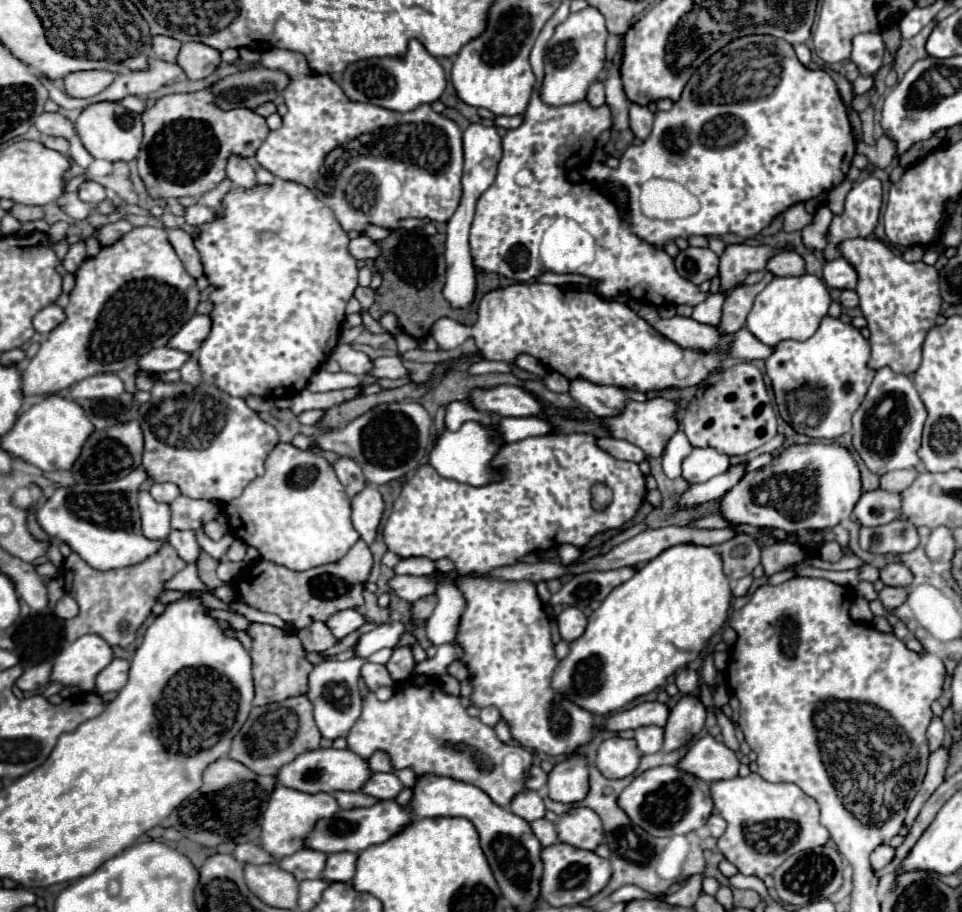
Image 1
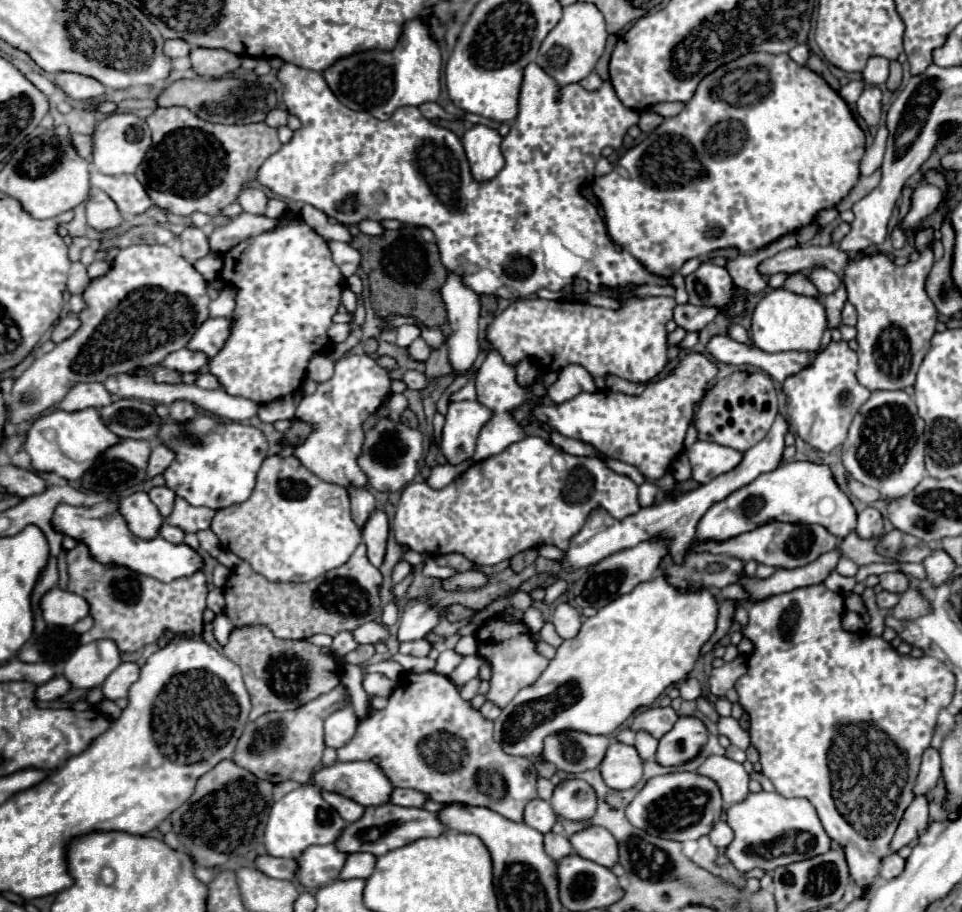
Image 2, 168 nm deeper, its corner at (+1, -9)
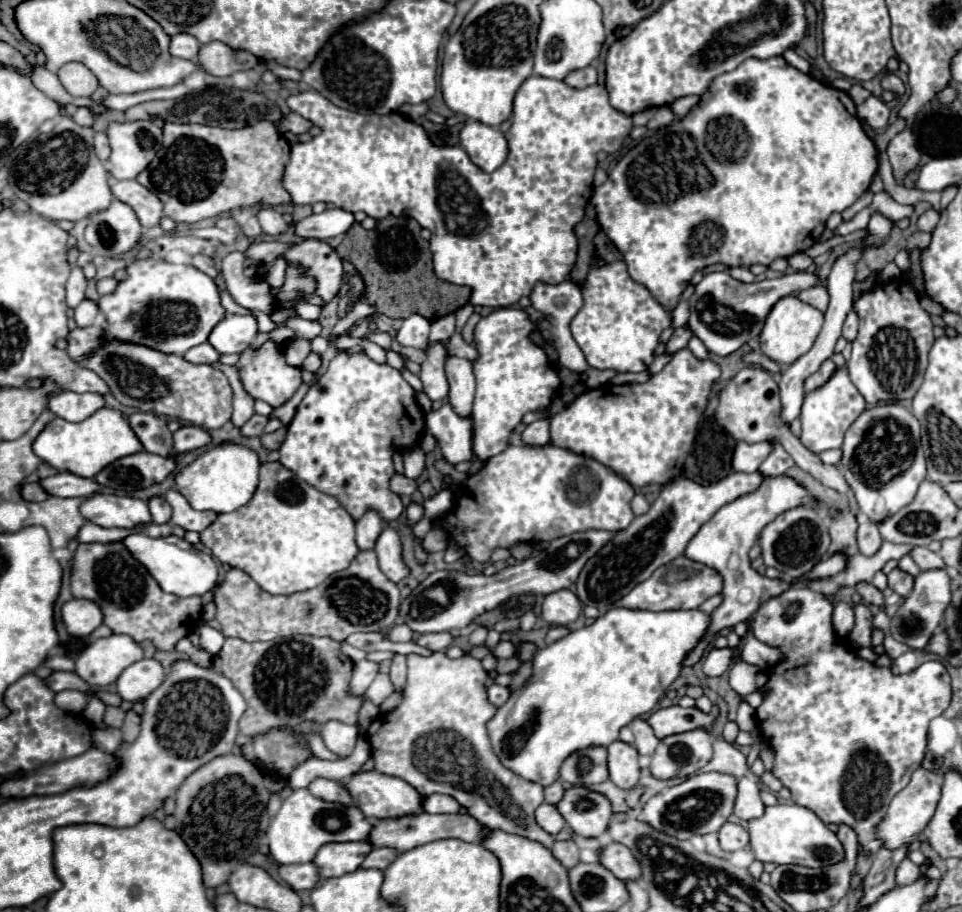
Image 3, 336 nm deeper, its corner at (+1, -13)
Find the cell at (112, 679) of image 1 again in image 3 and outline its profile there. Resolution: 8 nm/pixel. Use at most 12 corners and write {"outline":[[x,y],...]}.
{"outline":[[157,659],[129,665],[117,679],[125,701],[145,699],[165,679]]}

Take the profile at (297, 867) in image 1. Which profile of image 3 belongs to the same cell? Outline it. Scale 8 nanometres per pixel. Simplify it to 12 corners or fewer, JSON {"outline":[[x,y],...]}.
{"outline":[[367,839],[327,843],[313,863],[323,877],[355,871],[373,847]]}

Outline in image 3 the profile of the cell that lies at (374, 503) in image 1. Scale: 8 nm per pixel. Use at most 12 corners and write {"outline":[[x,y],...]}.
{"outline":[[393,527],[383,529],[375,553],[393,583],[409,575],[401,541]]}

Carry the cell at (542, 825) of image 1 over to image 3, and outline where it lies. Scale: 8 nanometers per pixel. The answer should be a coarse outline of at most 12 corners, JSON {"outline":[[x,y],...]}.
{"outline":[[557,841],[551,853],[563,867],[579,863],[579,847],[573,841]]}

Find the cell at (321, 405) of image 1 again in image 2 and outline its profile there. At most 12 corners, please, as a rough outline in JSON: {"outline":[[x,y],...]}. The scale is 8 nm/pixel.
{"outline":[[369,355],[335,363],[295,419],[294,455],[327,483],[363,487],[361,423],[389,395]]}

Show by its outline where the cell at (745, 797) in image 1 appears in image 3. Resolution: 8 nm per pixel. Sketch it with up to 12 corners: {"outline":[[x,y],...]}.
{"outline":[[765,807],[749,821],[763,863],[843,861],[837,835],[807,807]]}

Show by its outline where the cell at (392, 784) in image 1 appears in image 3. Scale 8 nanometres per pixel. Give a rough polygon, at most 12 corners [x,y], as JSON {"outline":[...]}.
{"outline":[[429,795],[427,813],[459,813],[461,805],[451,795]]}

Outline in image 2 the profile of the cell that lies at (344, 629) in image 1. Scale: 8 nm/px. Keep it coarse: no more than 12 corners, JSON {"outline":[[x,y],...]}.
{"outline":[[371,621],[353,629],[357,643],[377,643],[387,639],[387,629]]}

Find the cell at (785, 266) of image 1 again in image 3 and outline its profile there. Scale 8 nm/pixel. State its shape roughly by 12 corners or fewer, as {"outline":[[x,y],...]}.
{"outline":[[823,285],[801,291],[799,299],[827,311],[829,293]]}

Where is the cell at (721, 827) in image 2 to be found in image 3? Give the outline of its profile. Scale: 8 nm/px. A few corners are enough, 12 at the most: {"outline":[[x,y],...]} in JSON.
{"outline":[[725,823],[719,841],[725,851],[749,845],[745,827]]}

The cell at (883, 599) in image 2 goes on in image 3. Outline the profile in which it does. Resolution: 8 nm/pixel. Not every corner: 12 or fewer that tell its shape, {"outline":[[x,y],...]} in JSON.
{"outline":[[861,581],[855,591],[865,603],[881,605],[883,593],[871,583]]}

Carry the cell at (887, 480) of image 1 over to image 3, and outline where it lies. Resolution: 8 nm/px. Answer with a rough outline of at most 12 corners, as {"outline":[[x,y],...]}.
{"outline":[[745,367],[721,391],[715,419],[737,441],[779,441],[797,467],[847,493],[845,477],[779,419],[779,387]]}

